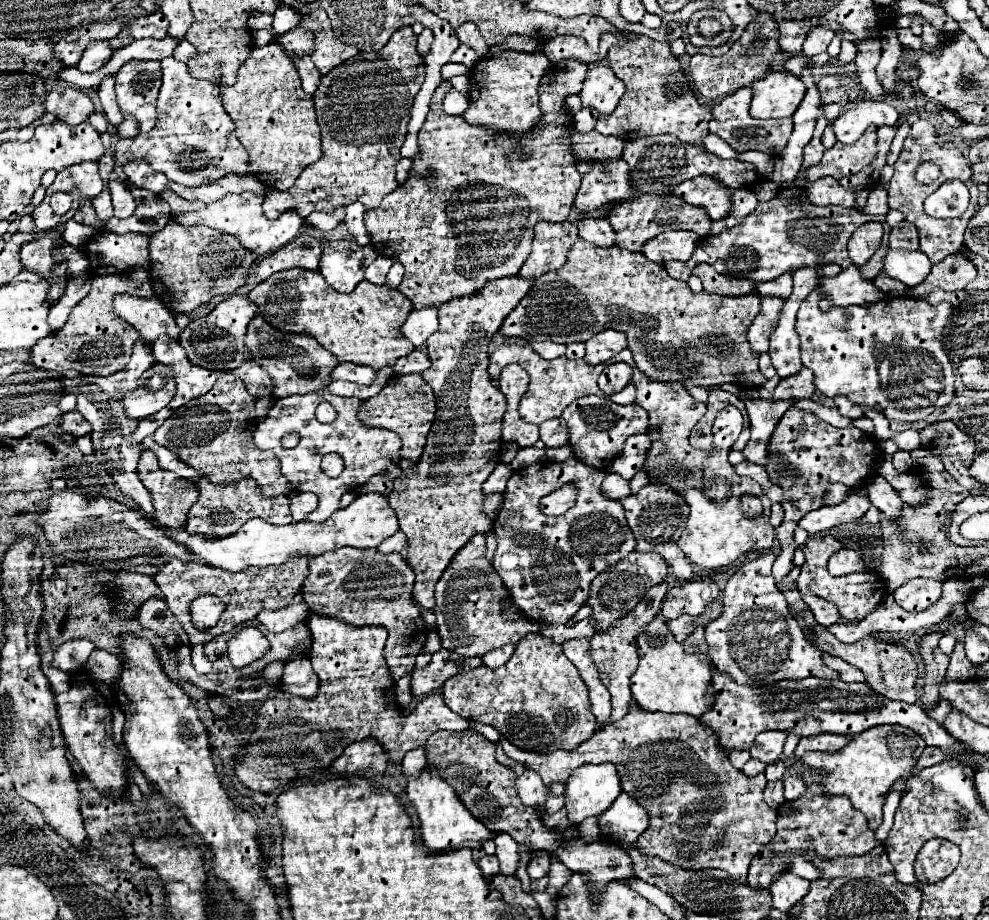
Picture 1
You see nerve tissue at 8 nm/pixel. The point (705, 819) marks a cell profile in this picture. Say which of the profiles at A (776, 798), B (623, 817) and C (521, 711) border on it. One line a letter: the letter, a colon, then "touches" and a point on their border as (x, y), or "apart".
A: touches (764, 798)
B: touches (641, 804)
C: touches (551, 751)

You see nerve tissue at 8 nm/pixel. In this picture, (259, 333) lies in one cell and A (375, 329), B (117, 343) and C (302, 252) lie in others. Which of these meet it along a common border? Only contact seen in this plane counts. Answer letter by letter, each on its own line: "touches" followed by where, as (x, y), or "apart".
A: touches (299, 334)
B: apart
C: apart

